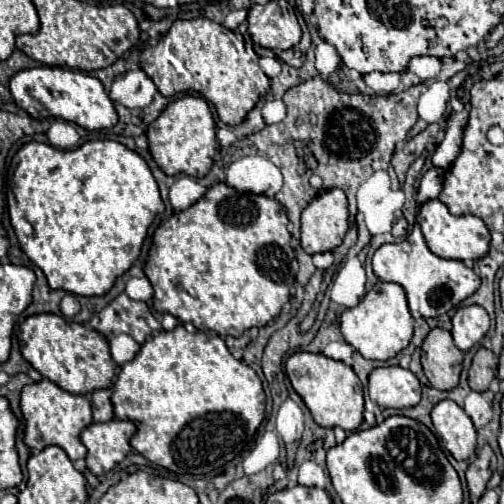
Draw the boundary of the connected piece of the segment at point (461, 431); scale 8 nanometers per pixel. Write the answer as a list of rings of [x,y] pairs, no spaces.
[[[454,400],[438,402],[432,410],[432,422],[446,450],[456,460],[468,460],[476,454],[476,428]]]

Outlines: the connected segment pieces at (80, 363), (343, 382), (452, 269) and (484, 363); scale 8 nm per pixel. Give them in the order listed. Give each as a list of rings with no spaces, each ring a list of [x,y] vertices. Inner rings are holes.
[[[56,314],[28,316],[20,324],[20,350],[44,378],[52,380],[70,394],[90,394],[94,390],[108,388],[116,374],[116,362],[112,360],[108,340],[96,330],[64,320]]]
[[[296,352],[286,360],[286,374],[292,382],[292,388],[308,406],[314,422],[322,428],[336,428],[340,426],[346,432],[358,430],[362,424],[364,412],[364,396],[362,386],[354,370],[342,362],[326,358],[324,354],[310,354],[310,352]]]
[[[418,223],[402,242],[382,244],[374,252],[372,268],[374,268],[374,274],[378,276],[378,280],[400,284],[406,292],[410,310],[420,314],[422,318],[436,318],[436,316],[446,314],[448,310],[456,308],[462,300],[472,296],[480,286],[480,278],[464,262],[444,260],[430,252]]]
[[[480,348],[474,354],[474,360],[468,372],[470,388],[476,392],[486,392],[490,382],[496,378],[496,374],[498,374],[498,356],[492,350]]]

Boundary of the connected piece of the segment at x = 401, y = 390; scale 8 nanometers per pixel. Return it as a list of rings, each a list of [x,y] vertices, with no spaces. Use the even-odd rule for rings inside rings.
[[[382,366],[370,374],[370,400],[382,408],[410,408],[420,402],[418,378],[400,366]]]

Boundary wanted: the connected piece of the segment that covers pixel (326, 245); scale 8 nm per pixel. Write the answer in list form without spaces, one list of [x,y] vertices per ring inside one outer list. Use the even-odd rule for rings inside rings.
[[[338,188],[316,196],[302,212],[302,248],[312,256],[338,248],[350,228],[346,194]]]

